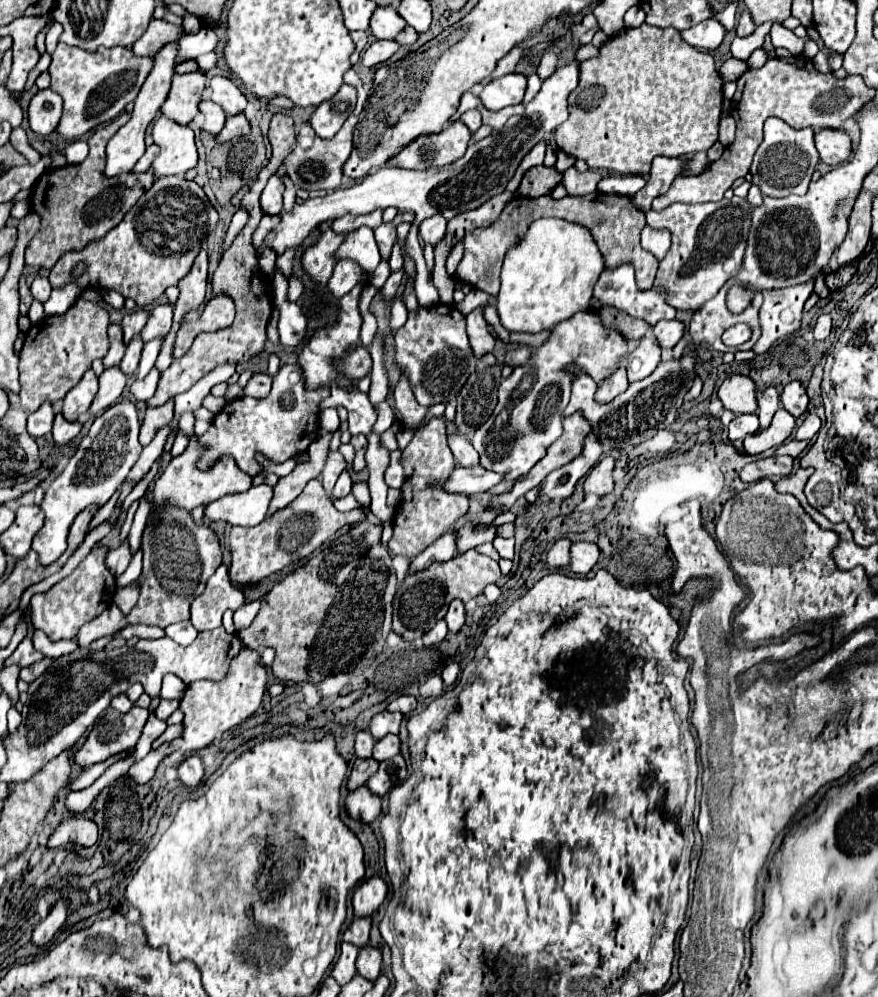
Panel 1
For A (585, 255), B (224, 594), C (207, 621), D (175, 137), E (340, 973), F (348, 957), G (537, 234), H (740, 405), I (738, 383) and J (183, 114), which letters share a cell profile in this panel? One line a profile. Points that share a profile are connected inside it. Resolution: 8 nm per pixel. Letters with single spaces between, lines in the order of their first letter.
A G
B C
D
E F
H I
J

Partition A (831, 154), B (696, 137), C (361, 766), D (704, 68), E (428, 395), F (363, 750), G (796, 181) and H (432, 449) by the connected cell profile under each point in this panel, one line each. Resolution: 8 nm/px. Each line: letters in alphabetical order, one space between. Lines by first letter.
A
B D
C
E
F
G
H

